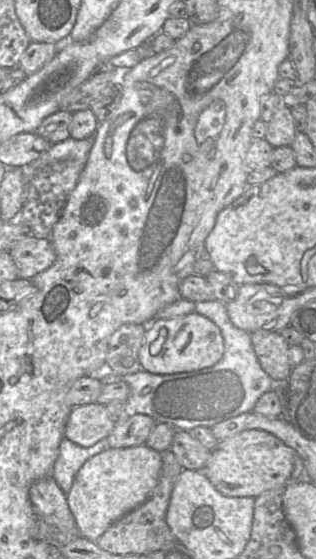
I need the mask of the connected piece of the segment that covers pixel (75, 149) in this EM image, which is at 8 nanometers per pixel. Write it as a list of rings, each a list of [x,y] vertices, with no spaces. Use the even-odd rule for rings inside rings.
[[[94,136],[82,140],[69,137],[62,142],[53,144],[50,149],[37,160],[22,167],[27,184],[29,179],[31,179],[38,170],[48,164],[66,160],[75,160],[85,164],[93,143]]]

